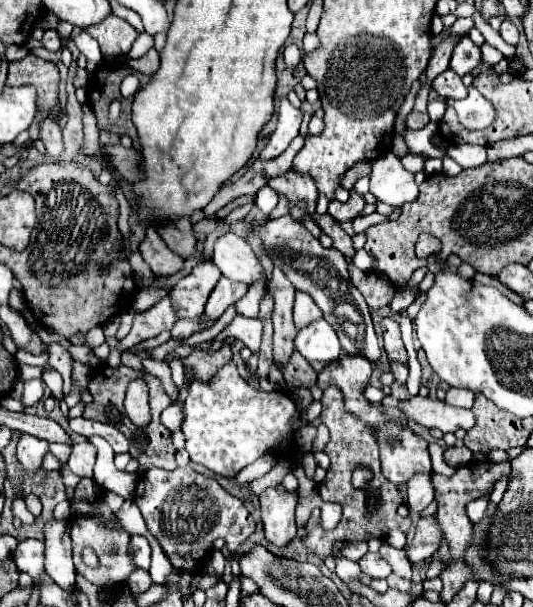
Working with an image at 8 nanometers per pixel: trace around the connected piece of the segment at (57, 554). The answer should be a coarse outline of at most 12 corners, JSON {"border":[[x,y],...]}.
{"border":[[52,521],[46,535],[46,573],[74,591],[70,529]]}

